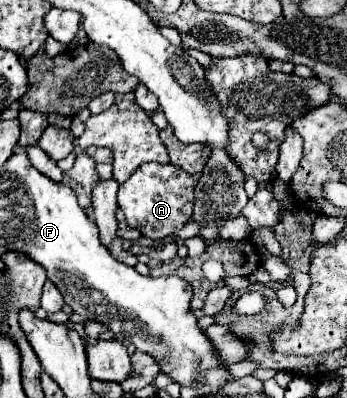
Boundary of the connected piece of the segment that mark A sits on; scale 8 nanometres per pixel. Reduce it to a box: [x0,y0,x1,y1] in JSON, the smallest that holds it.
[118,162,194,240]

